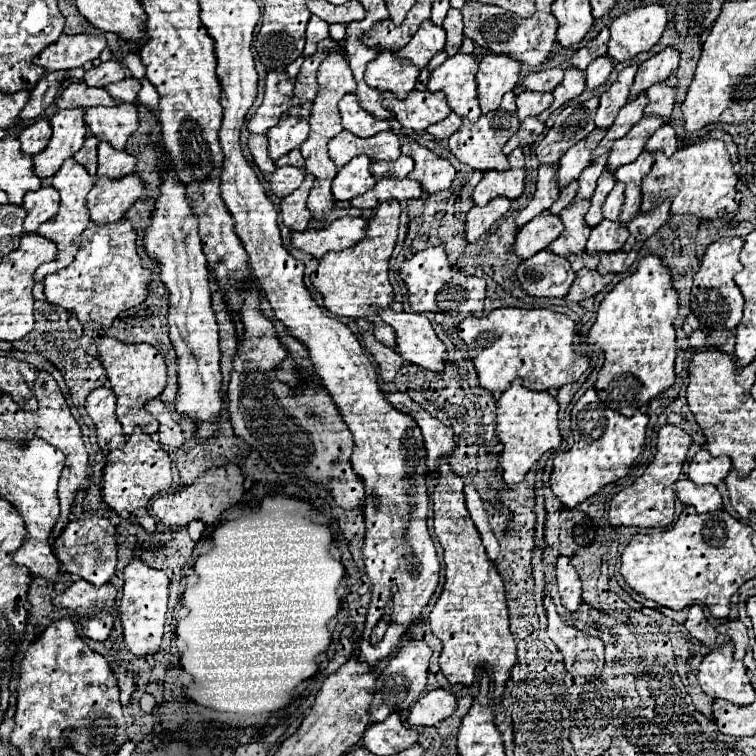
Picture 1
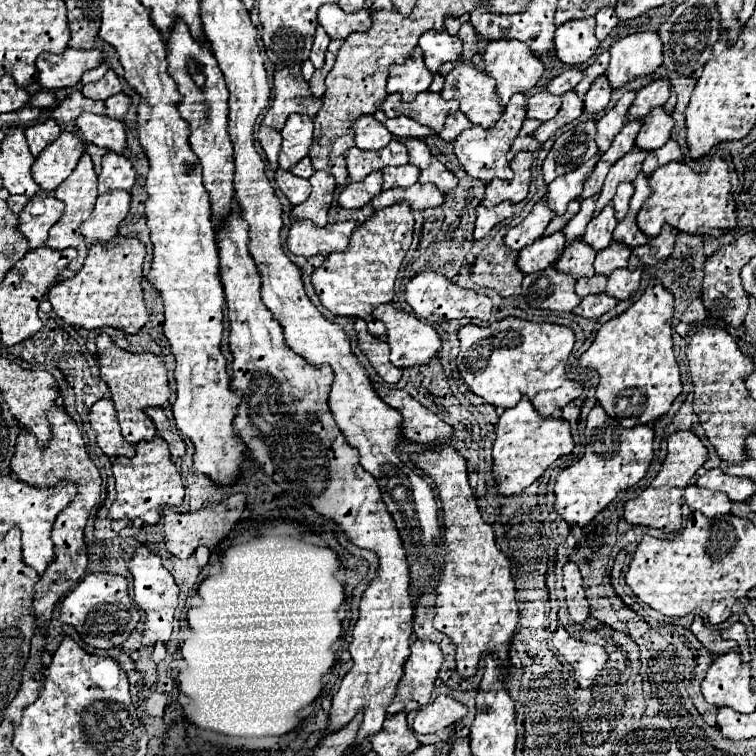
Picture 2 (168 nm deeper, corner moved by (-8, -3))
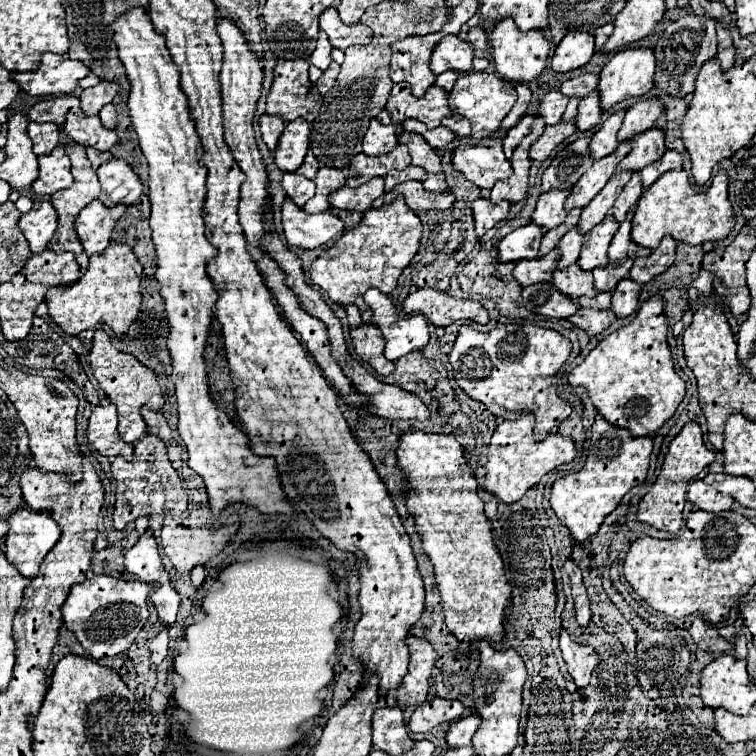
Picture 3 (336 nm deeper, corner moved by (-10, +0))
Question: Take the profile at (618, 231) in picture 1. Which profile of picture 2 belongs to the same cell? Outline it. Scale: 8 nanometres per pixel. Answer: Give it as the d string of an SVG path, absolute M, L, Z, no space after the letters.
M611 242L609 248L597 252L595 258L595 274L609 276L617 268L627 268L627 260L631 256L631 250L621 242Z

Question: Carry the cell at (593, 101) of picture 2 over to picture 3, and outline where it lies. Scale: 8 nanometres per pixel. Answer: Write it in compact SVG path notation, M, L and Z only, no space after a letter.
M595 89L589 97L585 97L579 103L579 113L575 117L577 129L591 131L601 121L601 115L603 115L603 109L601 109L601 101L599 101L599 93Z

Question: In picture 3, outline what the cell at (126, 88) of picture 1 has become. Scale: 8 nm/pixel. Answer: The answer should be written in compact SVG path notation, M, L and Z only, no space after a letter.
M107 103L107 105L99 111L99 117L101 117L101 121L103 121L105 127L113 129L115 123L117 123L117 111L115 111L115 105L113 105L113 103Z

